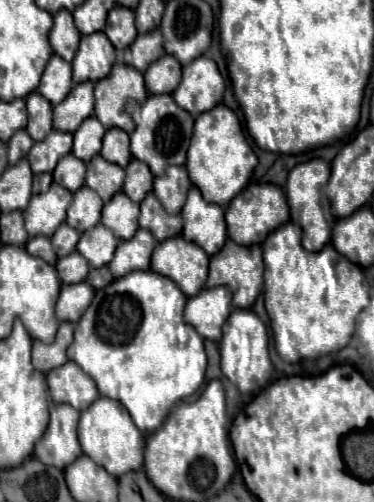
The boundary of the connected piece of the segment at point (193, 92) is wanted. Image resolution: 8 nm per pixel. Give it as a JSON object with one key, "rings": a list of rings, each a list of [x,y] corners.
{"rings":[[[198,57],[196,61],[184,65],[182,81],[172,93],[176,105],[192,113],[192,117],[216,107],[222,101],[224,79],[216,63],[208,57]]]}

